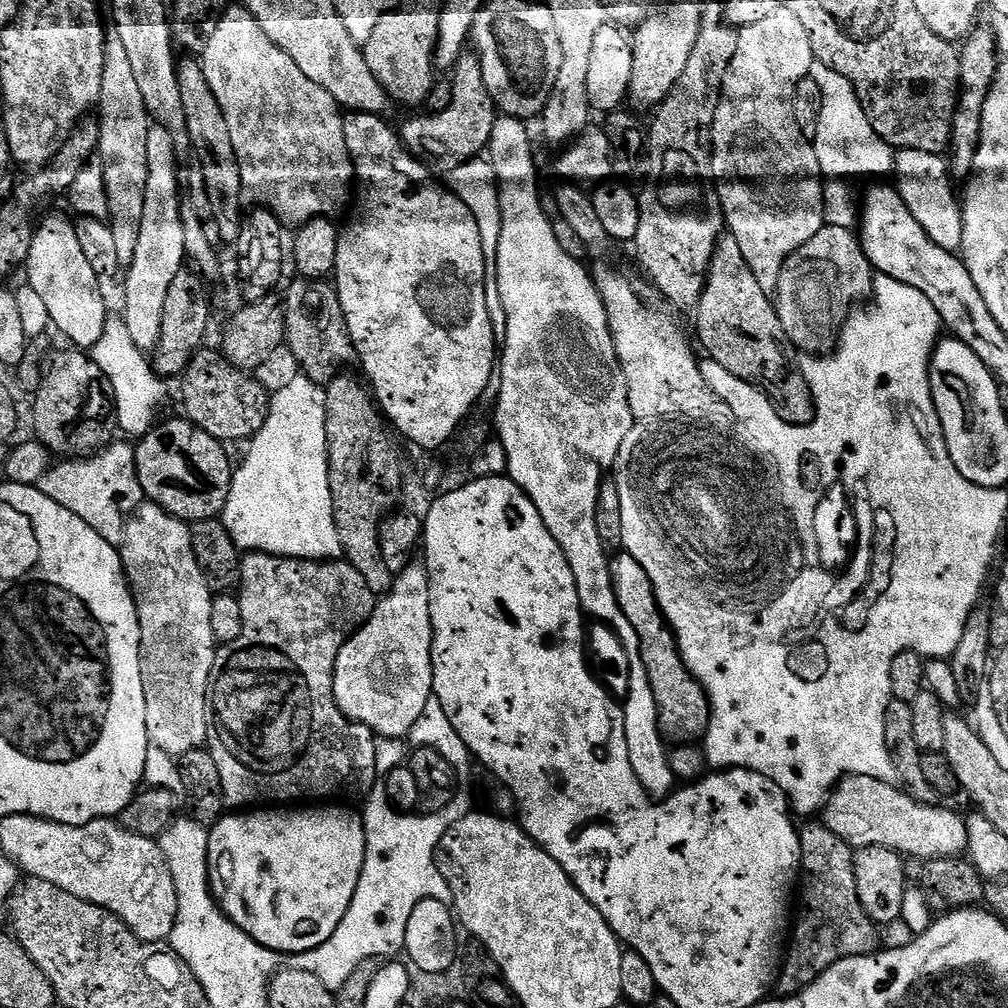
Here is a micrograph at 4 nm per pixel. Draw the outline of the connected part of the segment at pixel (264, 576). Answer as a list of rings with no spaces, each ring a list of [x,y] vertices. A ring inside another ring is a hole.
[[[250,552],[241,559],[238,595],[240,605],[242,606],[242,634],[238,634],[238,638],[234,638],[234,642],[217,647],[214,666],[210,670],[210,682],[208,683],[208,738],[206,748],[207,751],[211,752],[214,762],[218,762],[218,774],[222,774],[222,790],[224,791],[225,805],[232,810],[244,810],[249,806],[288,806],[300,800],[304,800],[300,802],[352,802],[348,800],[361,799],[360,801],[363,801],[365,798],[371,797],[372,788],[378,782],[376,763],[374,762],[378,737],[375,732],[371,732],[369,728],[362,726],[357,720],[350,720],[342,714],[342,710],[334,698],[334,666],[336,665],[336,659],[342,650],[342,646],[370,618],[370,614],[376,608],[378,597],[370,590],[370,586],[366,586],[362,574],[358,574],[358,570],[354,570],[354,566],[345,562],[343,559],[329,560],[327,562],[323,560],[295,560],[294,558],[286,558],[285,556],[271,556],[265,552]]]

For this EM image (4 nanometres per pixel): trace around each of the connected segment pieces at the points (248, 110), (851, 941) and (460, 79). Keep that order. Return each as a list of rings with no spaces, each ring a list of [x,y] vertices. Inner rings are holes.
[[[243,6],[229,7],[215,21],[214,27],[207,33],[204,42],[202,63],[206,82],[210,84],[210,90],[214,92],[218,106],[222,106],[222,114],[226,114],[226,126],[230,130],[230,139],[234,142],[234,154],[238,154],[238,166],[242,170],[242,190],[245,201],[252,206],[269,208],[285,226],[299,226],[319,216],[339,217],[339,212],[348,204],[348,195],[351,192],[353,195],[356,178],[350,150],[346,150],[346,130],[340,103],[330,94],[326,94],[326,90],[322,90],[322,86],[318,86],[318,82],[310,82],[310,78],[306,78],[306,74],[302,74],[302,70],[298,70],[298,66],[294,66],[290,54],[282,54],[282,50],[278,50],[278,46],[274,46],[274,42],[270,42],[270,38],[266,38],[262,26],[258,26],[256,19]]]
[[[808,822],[800,833],[800,862],[804,889],[799,889],[800,913],[795,913],[790,943],[774,985],[781,997],[804,992],[830,966],[846,956],[871,956],[877,951],[878,926],[858,902],[858,882],[854,882],[854,849],[823,822]]]
[[[465,54],[450,72],[452,85],[452,101],[444,112],[433,112],[416,116],[408,120],[404,128],[399,129],[400,138],[411,156],[428,165],[433,173],[451,174],[458,166],[473,163],[481,151],[487,149],[494,134],[494,126],[498,119],[496,103],[486,90],[486,82],[482,78],[480,58],[475,54]]]

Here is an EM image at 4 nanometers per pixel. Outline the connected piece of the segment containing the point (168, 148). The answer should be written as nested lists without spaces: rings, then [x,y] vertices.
[[[159,126],[149,127],[146,134],[146,206],[142,210],[142,226],[138,230],[138,246],[134,249],[134,260],[126,270],[125,276],[128,277],[124,280],[124,312],[122,312],[122,319],[126,322],[126,330],[130,330],[134,346],[138,346],[138,350],[145,354],[155,349],[158,334],[162,334],[162,306],[166,306],[166,290],[170,290],[174,274],[178,274],[186,264],[180,214],[182,172],[176,169],[176,159],[178,153],[174,146],[172,131]]]

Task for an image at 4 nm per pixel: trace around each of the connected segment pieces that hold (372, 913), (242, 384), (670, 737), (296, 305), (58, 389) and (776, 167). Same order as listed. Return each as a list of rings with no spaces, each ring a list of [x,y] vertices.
[[[464,790],[457,791],[454,799],[442,810],[427,814],[401,814],[387,802],[368,803],[362,808],[366,830],[366,858],[362,866],[362,878],[358,878],[358,890],[354,890],[354,902],[350,902],[350,910],[346,910],[346,918],[342,918],[335,934],[313,952],[303,953],[298,960],[299,967],[314,970],[316,977],[333,994],[340,991],[346,978],[350,978],[350,974],[354,974],[354,970],[358,970],[362,962],[376,960],[380,956],[392,958],[395,957],[392,956],[395,952],[404,952],[406,922],[410,922],[410,914],[414,914],[414,906],[418,906],[418,902],[437,900],[446,905],[452,904],[450,886],[446,878],[442,878],[440,867],[436,865],[436,847],[440,845],[442,834],[446,834],[450,826],[454,826],[474,808],[471,794]]]
[[[201,350],[190,361],[180,384],[180,400],[184,403],[183,415],[194,426],[206,430],[214,439],[251,441],[262,430],[268,417],[269,389],[264,389],[255,375],[243,372],[225,360],[219,351]]]
[[[623,550],[611,557],[610,574],[618,606],[622,606],[622,614],[626,614],[630,626],[634,626],[634,631],[638,633],[642,666],[646,666],[646,678],[650,678],[650,690],[654,690],[654,702],[658,706],[660,732],[669,745],[699,745],[712,721],[712,703],[682,658],[680,647],[676,645],[676,633],[668,625],[668,619],[656,601],[650,574],[642,570],[638,558]]]
[[[296,278],[296,281],[288,288],[288,293],[283,293],[284,306],[284,335],[286,337],[287,351],[292,351],[296,364],[301,373],[310,377],[313,382],[321,386],[327,386],[335,376],[345,371],[347,364],[355,365],[358,357],[356,347],[348,333],[346,326],[346,314],[342,314],[342,302],[338,298],[335,287],[323,280],[306,280]]]
[[[53,350],[44,359],[42,382],[34,393],[32,424],[36,427],[35,439],[49,453],[60,458],[87,458],[113,443],[112,431],[115,433],[118,425],[114,419],[112,387],[91,355],[70,351]]]
[[[788,6],[770,14],[770,18],[762,18],[762,22],[739,29],[739,34],[738,51],[734,54],[734,62],[730,62],[730,70],[726,70],[724,75],[718,110],[714,114],[712,179],[727,231],[742,249],[742,258],[746,258],[746,266],[750,266],[754,278],[758,278],[758,286],[772,294],[790,254],[806,246],[806,242],[826,226],[826,184],[822,179],[818,154],[813,141],[807,140],[802,130],[798,130],[798,122],[794,122],[794,90],[798,82],[809,79],[814,57],[802,21]]]

